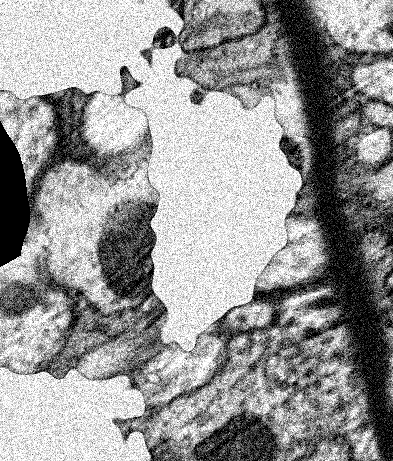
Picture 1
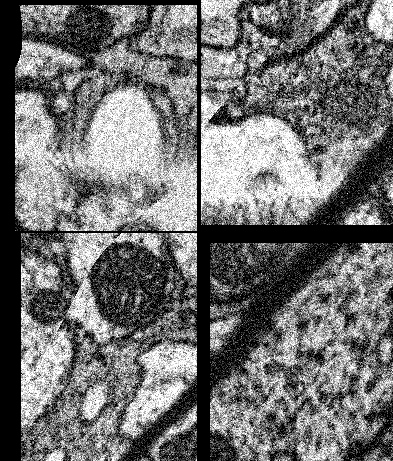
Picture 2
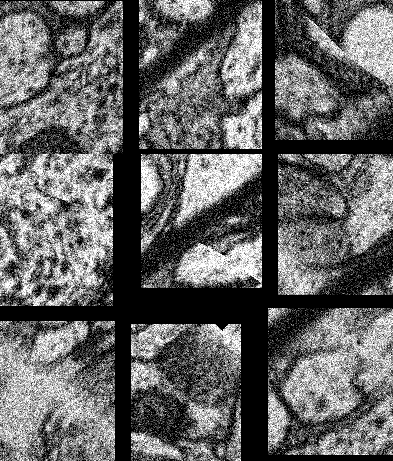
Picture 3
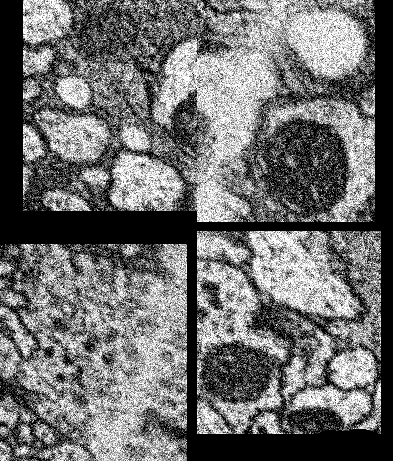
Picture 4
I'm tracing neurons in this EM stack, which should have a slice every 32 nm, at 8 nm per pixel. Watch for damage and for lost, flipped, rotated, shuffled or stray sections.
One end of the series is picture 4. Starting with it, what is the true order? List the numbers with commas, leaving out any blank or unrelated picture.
4, 2, 1, 3

